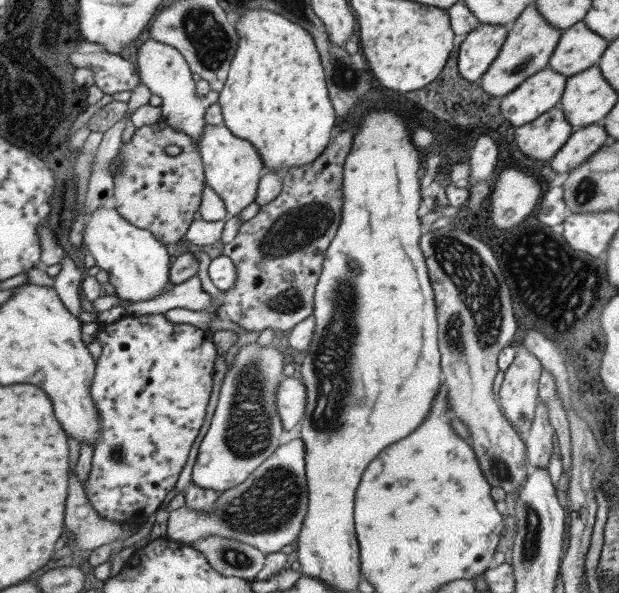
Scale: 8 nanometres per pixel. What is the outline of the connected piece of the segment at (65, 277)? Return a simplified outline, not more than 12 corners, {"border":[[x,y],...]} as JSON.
{"border":[[64,257],[52,288],[75,317],[83,274]]}

